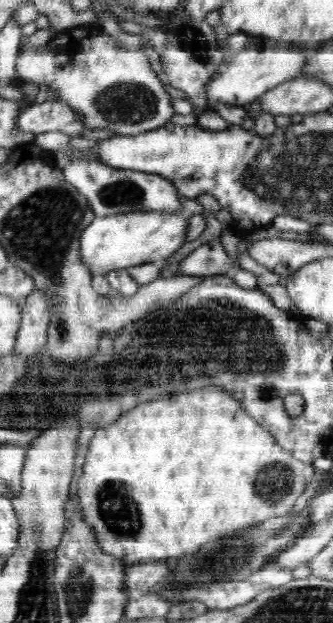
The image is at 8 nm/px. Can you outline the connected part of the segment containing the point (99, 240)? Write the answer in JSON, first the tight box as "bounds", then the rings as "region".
{"bounds":[80,211,187,272],"region":[[[187,211],[144,212],[94,217],[81,233],[80,259],[88,271],[114,272],[156,260],[166,260],[186,243]]]}

